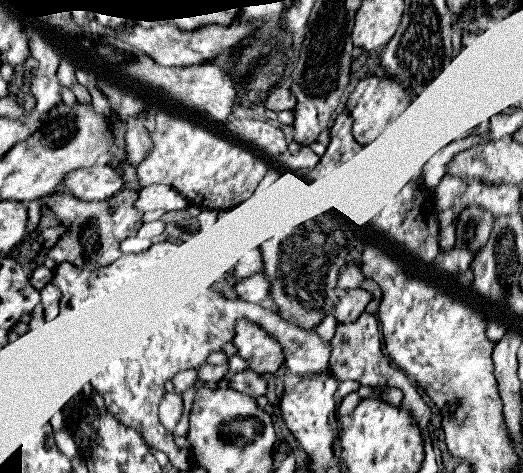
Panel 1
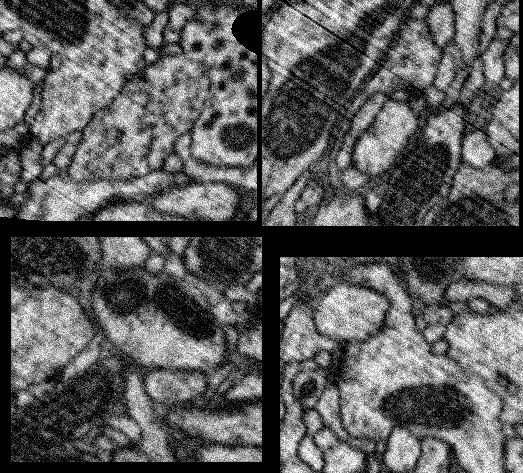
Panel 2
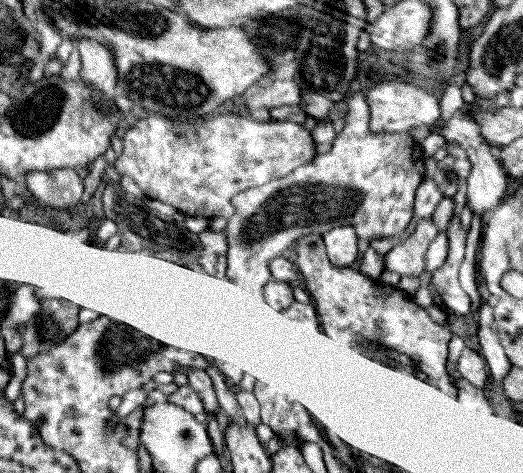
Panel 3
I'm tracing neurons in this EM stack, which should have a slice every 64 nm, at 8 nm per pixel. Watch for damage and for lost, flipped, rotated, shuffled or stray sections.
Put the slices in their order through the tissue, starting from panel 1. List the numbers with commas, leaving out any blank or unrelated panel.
1, 3, 2

